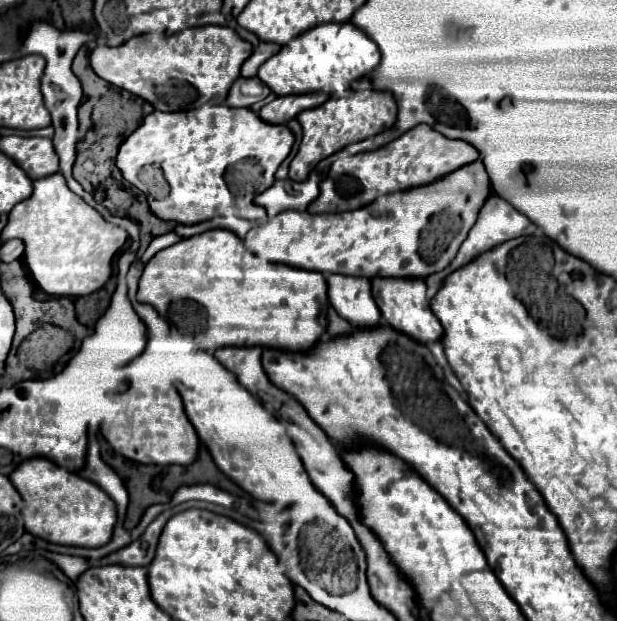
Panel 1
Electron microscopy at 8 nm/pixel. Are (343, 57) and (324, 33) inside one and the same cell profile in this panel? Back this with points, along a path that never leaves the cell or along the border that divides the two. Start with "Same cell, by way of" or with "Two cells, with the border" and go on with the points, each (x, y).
Same cell, by way of (344, 59), (356, 55), (354, 39), (339, 42)

